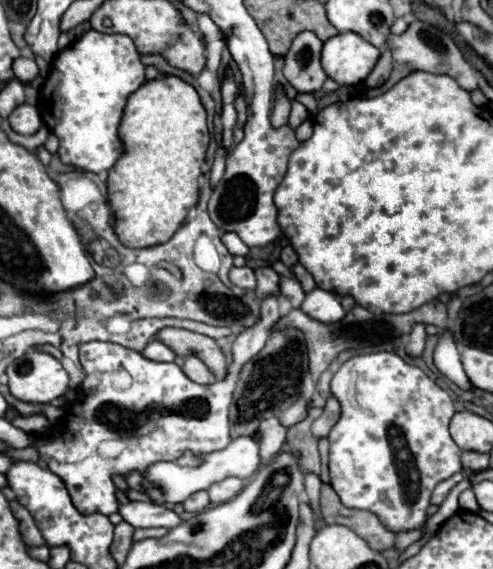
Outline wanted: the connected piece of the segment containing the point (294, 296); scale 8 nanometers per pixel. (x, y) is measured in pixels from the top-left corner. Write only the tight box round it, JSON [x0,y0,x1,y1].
[280,276,304,308]

